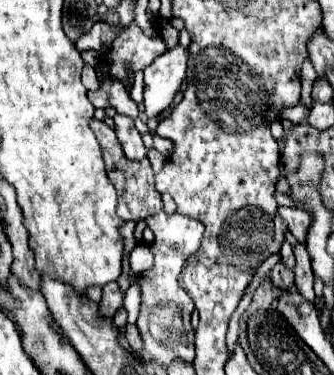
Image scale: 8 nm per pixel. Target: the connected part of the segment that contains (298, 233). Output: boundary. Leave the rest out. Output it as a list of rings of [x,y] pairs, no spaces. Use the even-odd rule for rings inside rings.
[[[279,206],[279,214],[283,214],[285,222],[289,224],[291,234],[299,242],[305,242],[305,232],[309,230],[309,214],[301,212],[297,208],[285,208],[285,206]]]

